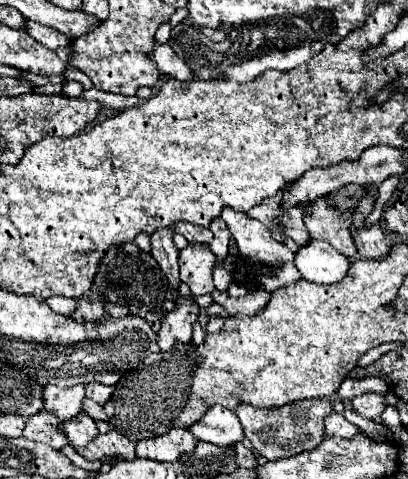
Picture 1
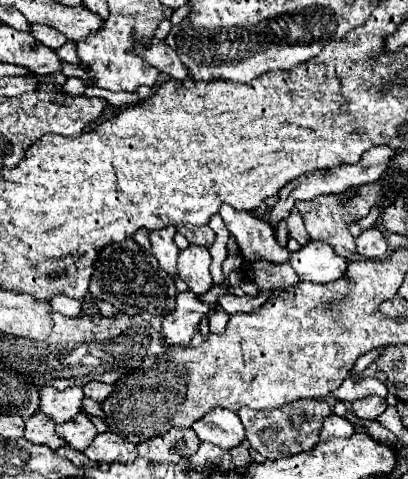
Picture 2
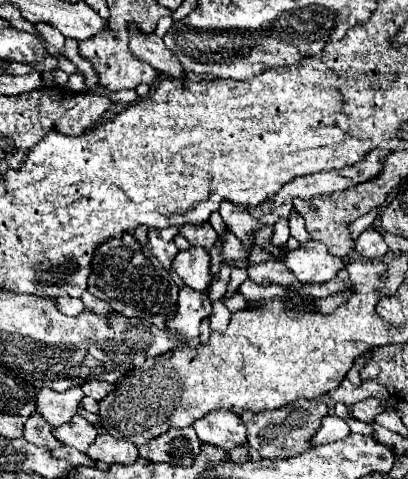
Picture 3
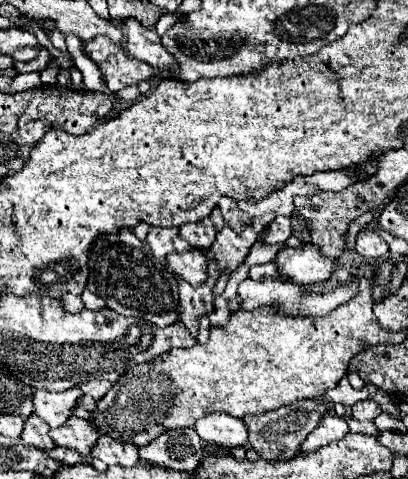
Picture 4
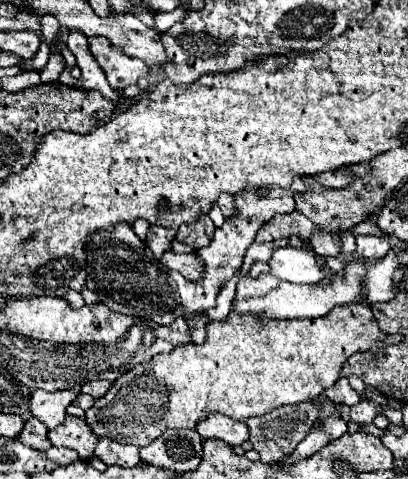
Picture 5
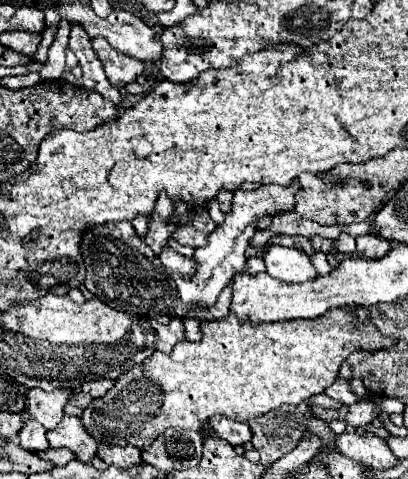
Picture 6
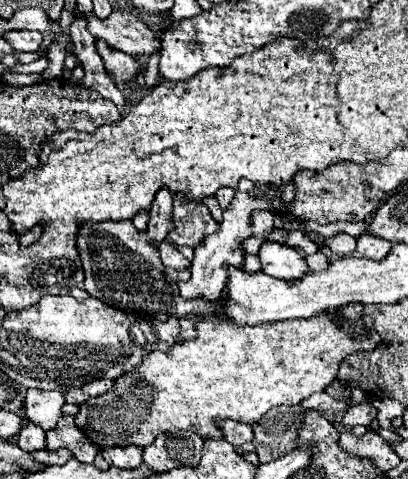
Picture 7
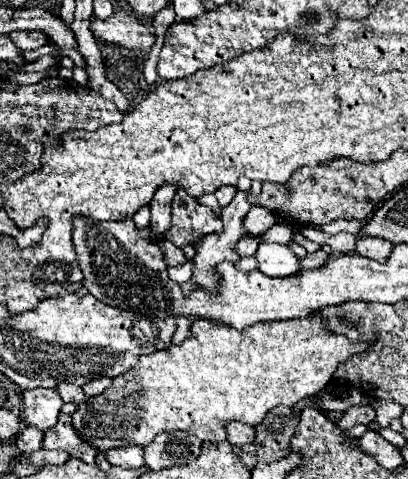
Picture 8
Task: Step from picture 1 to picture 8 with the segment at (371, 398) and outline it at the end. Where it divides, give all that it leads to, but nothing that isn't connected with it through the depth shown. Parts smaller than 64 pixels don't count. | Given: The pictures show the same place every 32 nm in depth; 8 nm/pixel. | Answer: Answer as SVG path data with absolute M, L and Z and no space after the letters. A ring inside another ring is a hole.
M366 404L366 406L352 406L352 408L348 408L342 414L342 418L336 424L342 430L348 431L350 428L354 428L354 426L359 424L366 424L368 426L374 418L376 418L376 410L370 404Z

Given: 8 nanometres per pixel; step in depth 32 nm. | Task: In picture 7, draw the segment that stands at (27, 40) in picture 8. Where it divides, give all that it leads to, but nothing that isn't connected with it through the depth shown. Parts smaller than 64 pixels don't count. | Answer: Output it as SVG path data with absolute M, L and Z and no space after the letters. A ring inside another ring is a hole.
M26 30L6 32L2 38L8 40L8 44L12 44L12 48L16 48L18 52L36 52L42 42L40 32L26 32Z

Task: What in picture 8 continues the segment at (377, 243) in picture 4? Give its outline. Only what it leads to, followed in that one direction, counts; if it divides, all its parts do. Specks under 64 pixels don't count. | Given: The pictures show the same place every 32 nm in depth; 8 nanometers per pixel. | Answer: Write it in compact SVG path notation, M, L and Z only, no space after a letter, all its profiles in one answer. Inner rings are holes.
M360 236L356 244L356 254L372 258L376 262L384 262L392 252L392 244L388 240L380 238L370 238L370 236Z

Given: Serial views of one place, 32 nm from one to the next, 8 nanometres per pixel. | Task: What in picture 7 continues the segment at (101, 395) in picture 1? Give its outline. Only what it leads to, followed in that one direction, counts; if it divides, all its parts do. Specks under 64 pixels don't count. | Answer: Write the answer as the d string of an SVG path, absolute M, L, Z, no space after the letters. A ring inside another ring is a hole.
M102 378L102 380L92 380L92 382L88 382L88 384L84 384L82 386L82 390L86 392L86 394L90 394L90 396L100 396L100 394L104 394L104 392L108 392L110 388L112 388L112 380L106 380L106 378Z

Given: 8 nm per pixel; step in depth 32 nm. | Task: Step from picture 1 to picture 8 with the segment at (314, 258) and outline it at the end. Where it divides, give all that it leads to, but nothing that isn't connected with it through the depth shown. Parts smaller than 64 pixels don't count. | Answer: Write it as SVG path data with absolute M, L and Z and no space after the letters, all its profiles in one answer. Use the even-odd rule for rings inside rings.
M260 242L256 260L258 260L260 272L264 272L266 276L274 276L274 278L296 276L304 270L300 264L300 258L288 246L280 246L280 244Z

